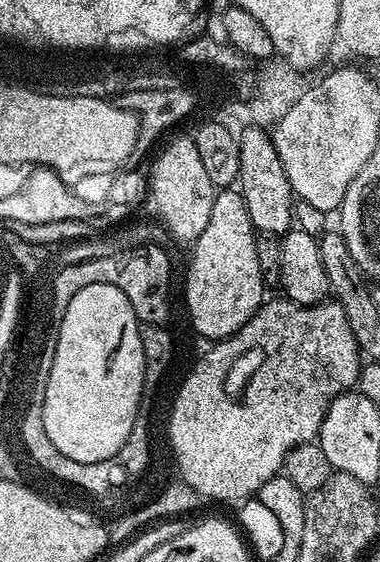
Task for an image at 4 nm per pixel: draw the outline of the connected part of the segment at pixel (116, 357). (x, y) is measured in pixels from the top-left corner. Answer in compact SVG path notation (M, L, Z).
M88 284L88 288L80 288L80 292L72 296L60 324L43 404L44 430L52 444L69 459L82 464L107 461L116 456L129 440L145 384L144 348L140 332L136 312L120 288L112 284Z

